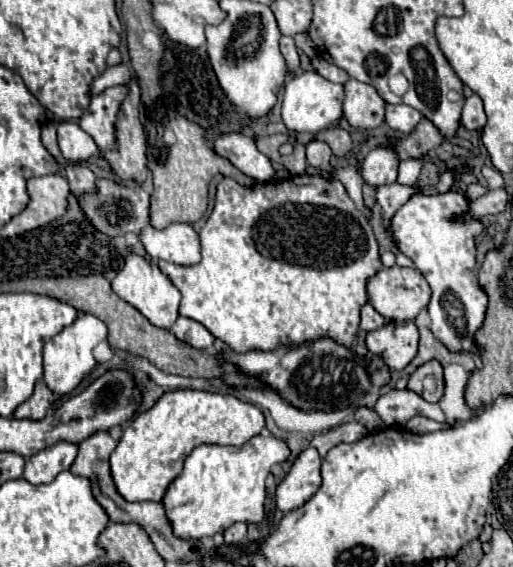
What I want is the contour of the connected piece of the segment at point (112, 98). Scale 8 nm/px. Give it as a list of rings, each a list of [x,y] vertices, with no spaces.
[[[112,86],[104,92],[92,96],[88,110],[80,118],[80,128],[88,132],[100,154],[116,150],[116,118],[122,100],[128,96],[126,86]]]

